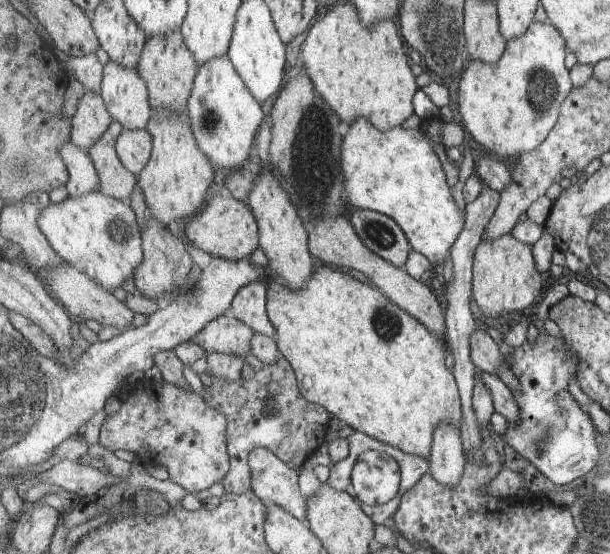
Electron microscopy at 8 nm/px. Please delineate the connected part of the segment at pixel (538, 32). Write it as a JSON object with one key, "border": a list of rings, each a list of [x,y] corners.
{"border":[[[546,20],[535,21],[524,35],[508,41],[503,56],[496,63],[471,60],[461,73],[458,99],[462,124],[473,139],[488,151],[503,157],[504,161],[536,149],[555,127],[562,104],[575,88],[567,65],[569,52],[563,33]]]}

